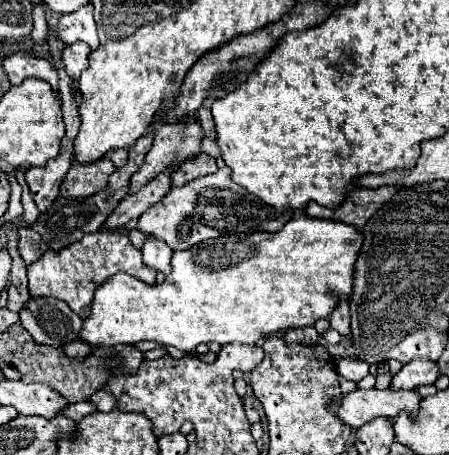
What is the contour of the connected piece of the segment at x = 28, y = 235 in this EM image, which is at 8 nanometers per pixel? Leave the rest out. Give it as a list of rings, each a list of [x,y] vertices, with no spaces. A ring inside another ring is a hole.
[[[29,225],[21,227],[19,235],[21,235],[21,239],[19,239],[19,253],[21,253],[21,257],[23,257],[23,261],[27,265],[37,261],[49,249],[47,243],[43,243],[41,235],[37,231],[33,231]]]

